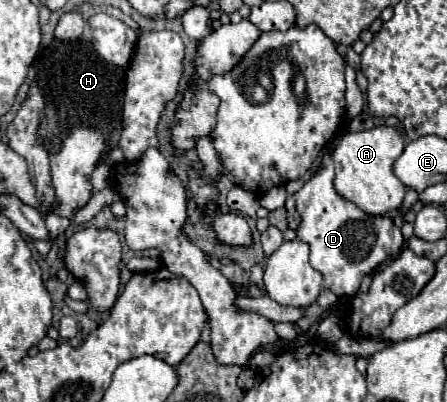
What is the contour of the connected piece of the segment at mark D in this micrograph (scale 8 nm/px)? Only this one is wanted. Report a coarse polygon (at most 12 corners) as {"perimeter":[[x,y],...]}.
{"perimeter":[[334,162],[294,194],[298,238],[336,296],[404,246],[386,216],[334,190]]}

